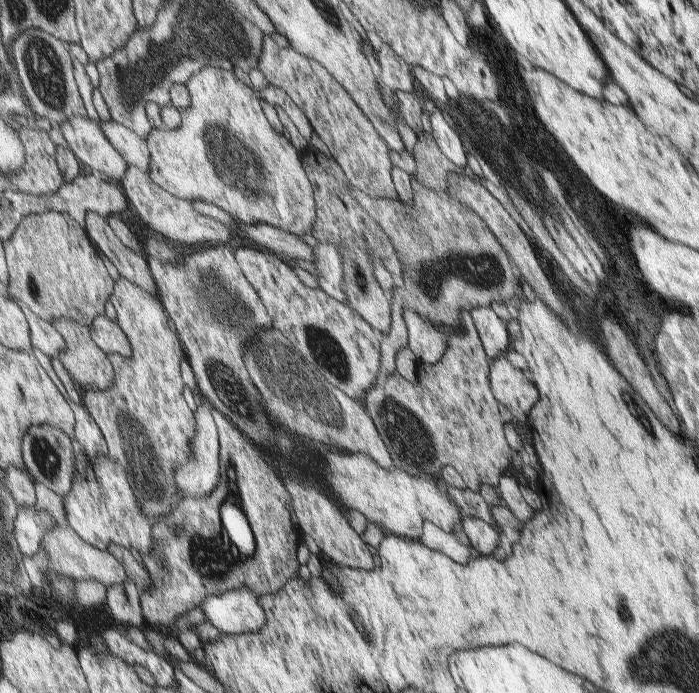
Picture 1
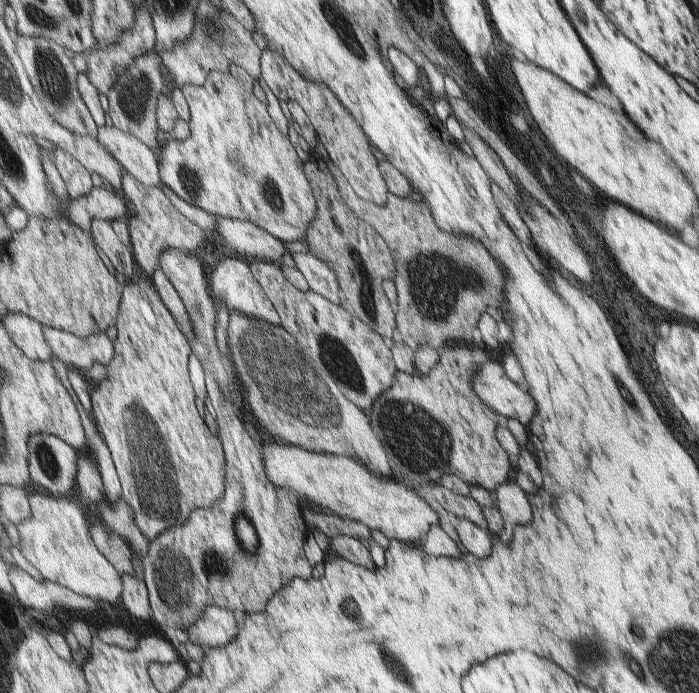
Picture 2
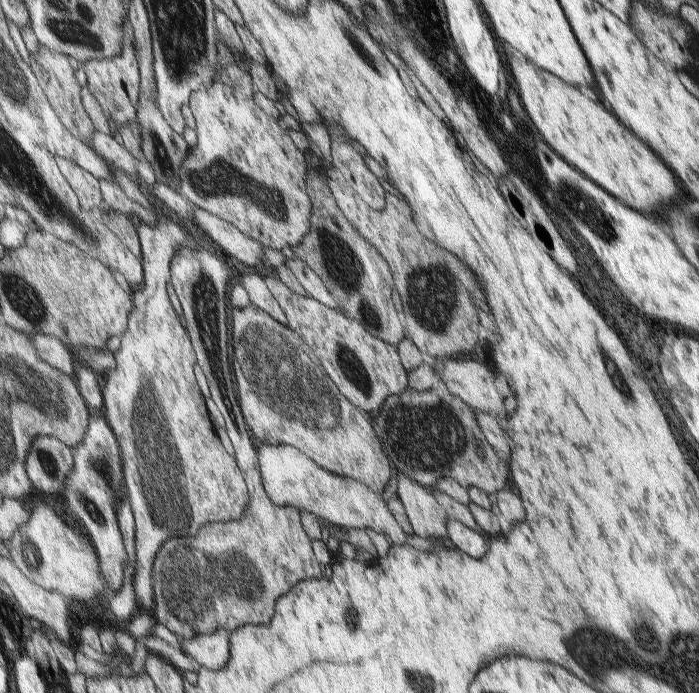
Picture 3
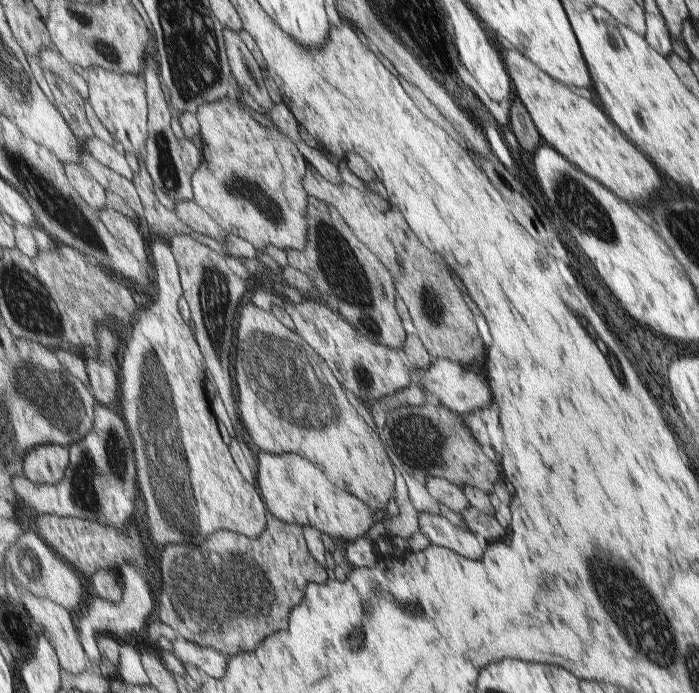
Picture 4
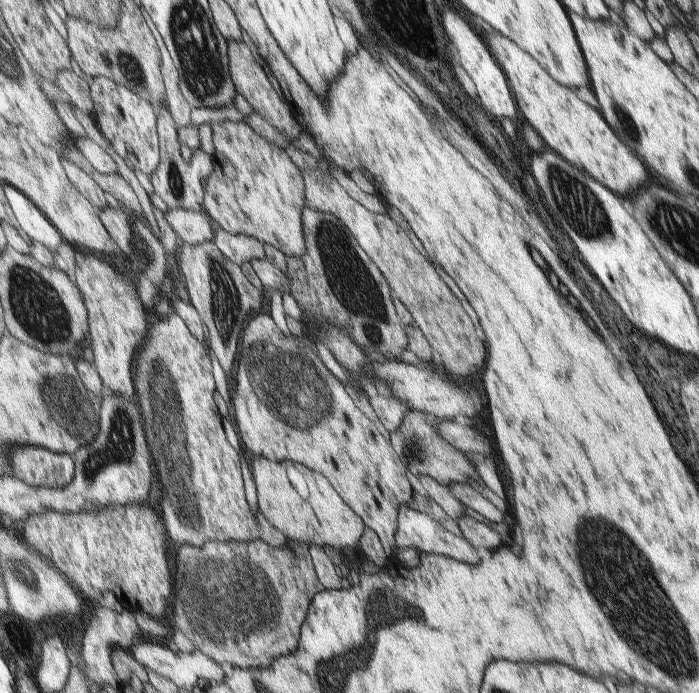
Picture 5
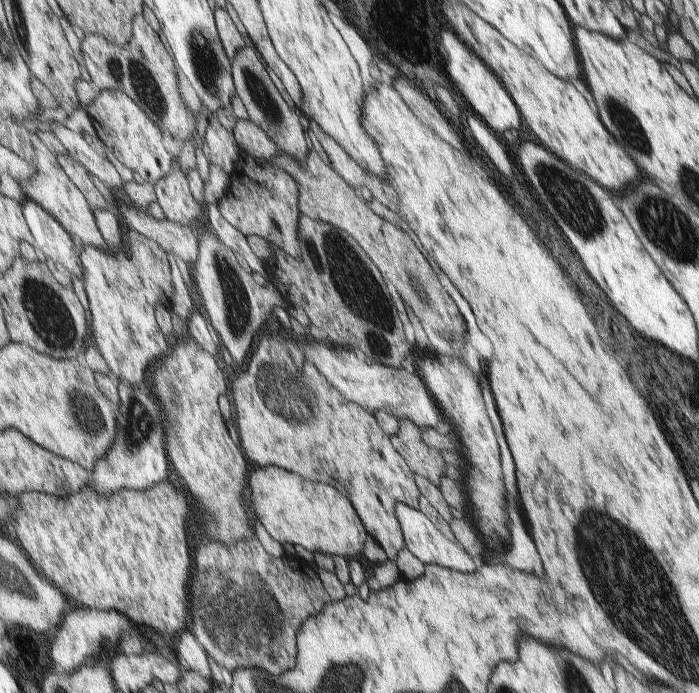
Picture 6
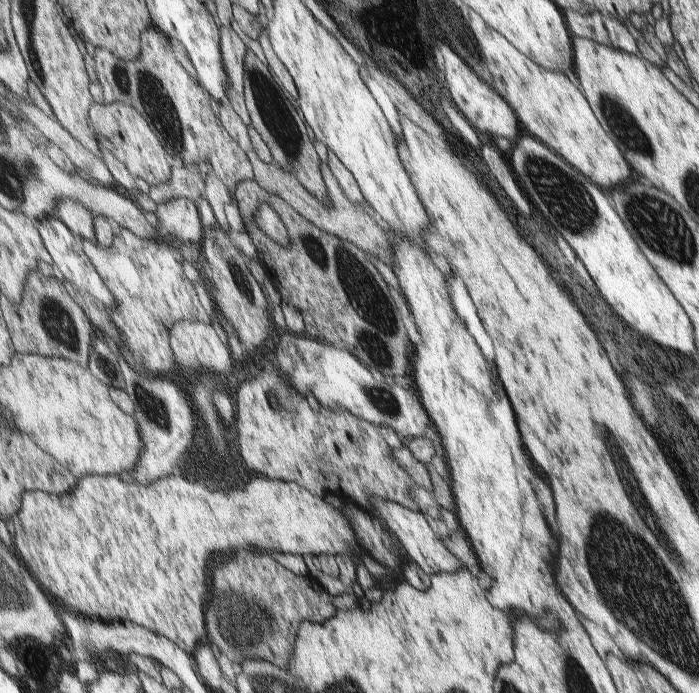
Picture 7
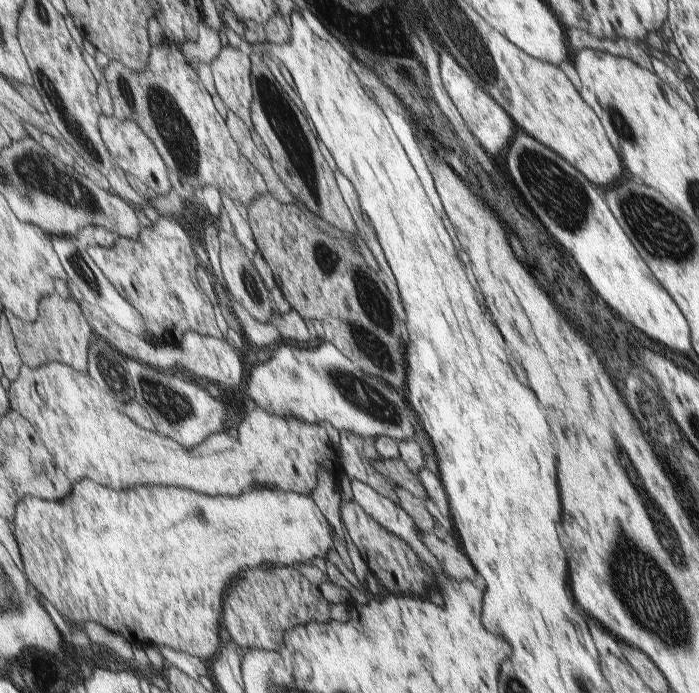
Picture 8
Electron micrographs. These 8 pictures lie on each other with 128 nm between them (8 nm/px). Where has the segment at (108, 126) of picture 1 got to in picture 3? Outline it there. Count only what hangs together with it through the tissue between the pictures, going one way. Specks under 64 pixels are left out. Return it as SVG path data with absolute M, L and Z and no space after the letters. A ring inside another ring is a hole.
M96 132L92 146L108 160L111 166L117 166L133 178L140 178L142 182L148 182L153 188L160 182L152 162L147 157L144 160L136 158L132 147L128 147L126 142L120 144L114 135Z

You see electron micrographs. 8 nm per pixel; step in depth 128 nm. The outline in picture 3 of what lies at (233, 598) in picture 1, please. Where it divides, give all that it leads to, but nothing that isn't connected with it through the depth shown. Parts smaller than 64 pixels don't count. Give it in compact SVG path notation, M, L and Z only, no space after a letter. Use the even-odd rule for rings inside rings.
M217 629L214 635L198 635L193 639L181 639L183 650L193 657L201 666L206 666L213 671L226 668L230 660L231 634L228 629Z

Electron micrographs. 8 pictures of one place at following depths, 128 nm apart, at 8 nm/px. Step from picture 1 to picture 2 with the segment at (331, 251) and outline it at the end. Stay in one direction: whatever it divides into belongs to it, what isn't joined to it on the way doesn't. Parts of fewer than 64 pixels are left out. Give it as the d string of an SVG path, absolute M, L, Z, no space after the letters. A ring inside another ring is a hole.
M309 253L293 254L292 257L297 269L302 273L313 292L324 296L333 304L343 304L345 293L340 289L338 278L334 270L330 268L330 264Z

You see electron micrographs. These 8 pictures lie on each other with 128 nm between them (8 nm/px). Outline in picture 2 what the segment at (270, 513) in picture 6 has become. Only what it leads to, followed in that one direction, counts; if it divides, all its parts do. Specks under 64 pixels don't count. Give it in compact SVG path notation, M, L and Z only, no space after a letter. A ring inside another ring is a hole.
M268 442L260 448L265 458L266 476L270 478L270 482L278 488L294 490L304 503L312 504L316 509L330 510L341 518L362 522L362 524L368 526L370 531L378 530L388 539L395 539L412 545L420 544L430 526L440 527L436 511L420 497L420 493L410 487L408 482L377 476L368 470L364 464L352 460L352 458L342 458L341 455L330 454L330 452L312 454L312 452L306 452L302 448L286 446L284 443L276 444L276 442Z

